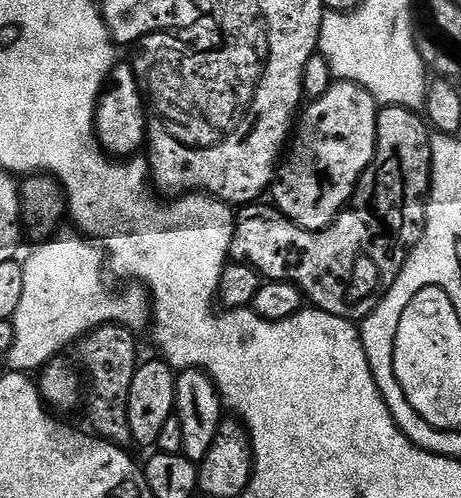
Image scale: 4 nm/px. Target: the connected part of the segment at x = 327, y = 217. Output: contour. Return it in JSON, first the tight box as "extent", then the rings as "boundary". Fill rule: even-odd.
{"extent":[269,80,380,230],"boundary":[[[342,80],[332,81],[328,91],[308,106],[308,110],[306,107],[298,115],[289,149],[277,167],[269,194],[270,197],[275,197],[275,209],[280,210],[289,221],[306,230],[324,230],[350,203],[359,184],[359,177],[367,171],[368,164],[373,160],[380,107],[368,90],[361,88],[356,82]]]}

